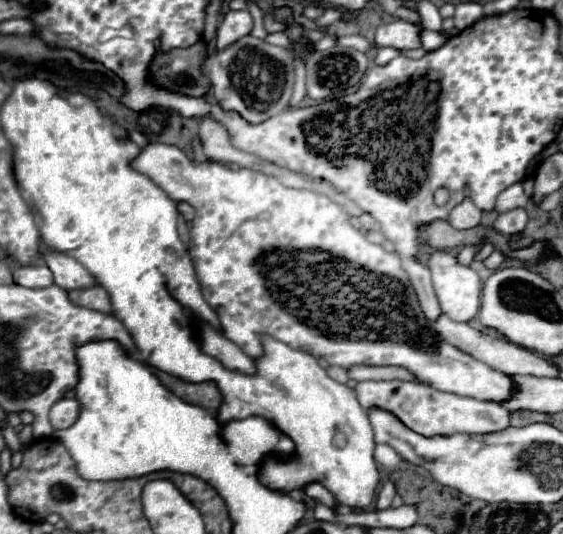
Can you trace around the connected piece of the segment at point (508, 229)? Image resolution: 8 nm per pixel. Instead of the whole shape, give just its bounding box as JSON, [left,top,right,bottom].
[493,209,529,235]

